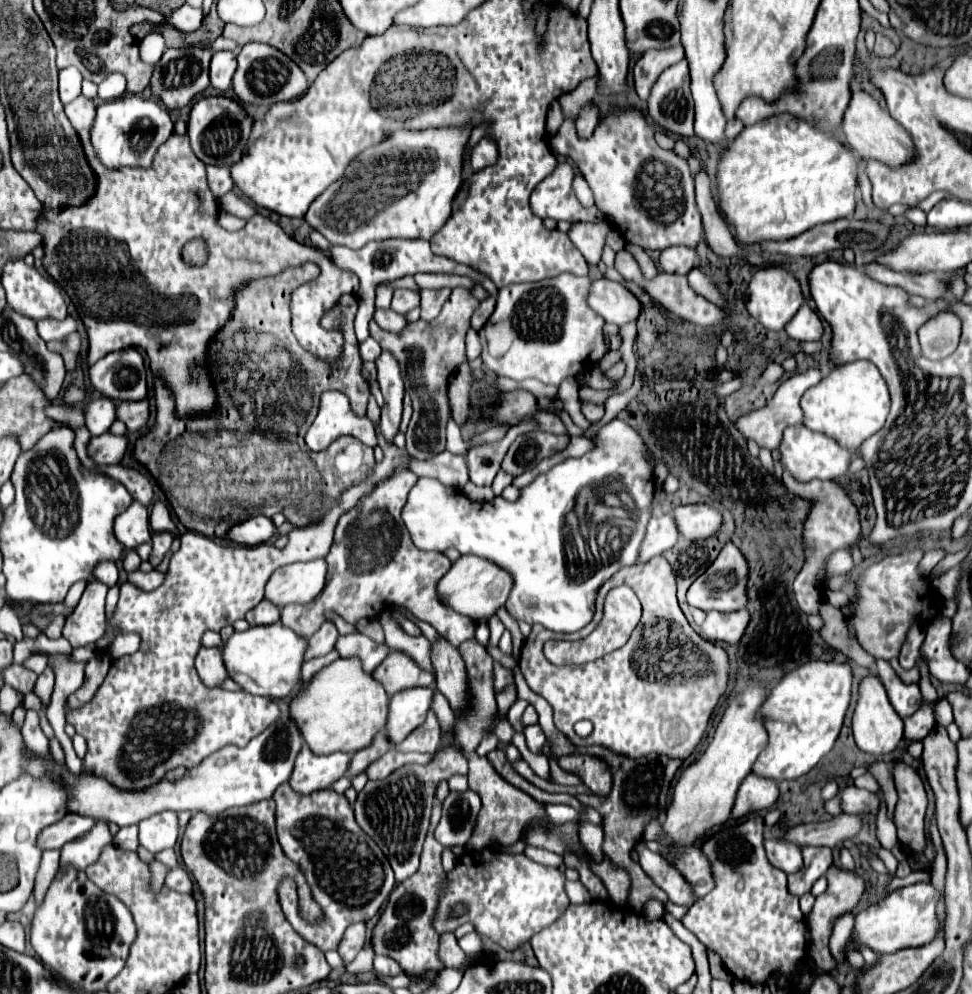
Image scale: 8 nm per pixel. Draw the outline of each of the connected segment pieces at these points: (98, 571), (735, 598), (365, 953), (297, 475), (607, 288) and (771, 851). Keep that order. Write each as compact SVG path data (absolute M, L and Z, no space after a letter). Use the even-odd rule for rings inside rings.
M106 560L106 562L98 562L98 566L94 568L94 574L92 574L96 580L108 584L108 586L114 586L118 582L118 568L116 568L116 562L114 560Z
M728 542L716 562L688 588L688 604L694 608L700 608L704 612L718 610L718 612L734 612L746 606L746 582L748 582L748 564L740 550Z
M369 944L358 953L356 958L350 964L346 966L346 970L352 975L372 971L374 957L374 948L372 944Z
M311 262L301 267L288 268L286 272L270 278L256 278L250 280L246 286L234 288L234 310L228 318L226 326L218 330L218 334L212 338L212 362L218 362L218 368L210 368L208 374L214 380L214 392L216 392L216 404L214 410L208 416L196 416L196 418L182 418L176 414L174 406L174 392L164 382L162 376L156 376L154 388L156 388L156 424L154 428L142 436L136 442L134 456L138 462L142 462L150 474L156 478L160 488L164 490L168 502L172 504L178 520L194 532L200 532L204 536L214 536L220 540L226 540L226 534L232 526L244 522L244 518L256 516L256 514L268 514L268 510L282 510L286 520L290 520L294 526L304 526L310 522L316 522L324 510L328 510L340 496L342 490L348 486L354 486L362 482L370 468L374 466L374 450L352 436L342 436L330 448L324 452L310 452L304 444L304 434L310 428L310 424L316 418L318 412L318 400L324 390L340 390L348 396L353 412L358 416L367 413L370 390L366 390L366 380L360 376L360 354L358 354L358 340L354 334L354 316L358 310L358 298L354 294L344 294L338 304L326 313L320 321L326 330L337 330L344 336L344 346L338 356L336 372L330 372L334 364L324 360L310 360L314 358L308 350L304 350L290 324L290 292L297 287L310 282L320 274L320 268ZM312 366L324 366L320 368L318 380L312 382ZM286 372L300 372L296 384L286 386ZM343 452L343 460L339 460L336 466L336 456ZM296 488L300 488L300 508L296 508Z
M606 276L592 280L586 302L598 316L616 326L624 326L640 314L638 298L628 288Z
M766 838L764 846L766 846L768 860L770 860L770 864L774 868L784 870L786 874L792 874L792 872L802 868L800 846L790 844L790 842L782 840L782 838Z

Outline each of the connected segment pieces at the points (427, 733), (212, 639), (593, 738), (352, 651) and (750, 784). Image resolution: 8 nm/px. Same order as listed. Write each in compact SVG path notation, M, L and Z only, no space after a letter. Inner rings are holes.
M430 710L426 722L418 726L400 746L396 746L396 750L434 754L438 750L438 744L440 744L440 726L436 714Z
M208 631L203 635L202 645L205 647L216 647L222 652L224 642L221 639L220 633Z
M656 556L650 562L636 564L630 568L624 568L616 572L599 590L595 601L595 613L593 619L581 630L572 634L561 636L561 639L574 641L588 636L600 623L603 616L604 600L608 592L620 584L630 586L636 596L642 602L642 620L632 632L626 646L622 646L616 652L606 654L604 658L584 664L584 666L554 666L546 660L542 652L544 634L550 632L540 624L532 626L530 638L524 642L522 648L522 660L520 670L530 686L532 692L540 694L554 710L554 724L558 732L562 732L574 746L594 746L600 744L608 748L610 752L624 756L624 758L644 758L646 754L660 752L668 754L668 758L688 758L698 742L704 736L704 730L708 726L710 714L718 702L718 698L726 692L728 682L728 656L726 652L700 638L688 624L686 616L682 614L678 600L676 600L676 576L672 572L670 562L664 556ZM578 720L590 720L594 724L594 732L586 738L580 738L574 732L574 724Z
M352 632L352 634L340 636L336 642L336 650L340 652L342 658L358 656L364 664L364 670L368 670L368 672L376 670L390 652L390 648L386 644L378 644L362 632Z
M748 774L746 780L742 782L732 814L736 818L750 814L750 812L758 812L758 810L766 810L770 806L776 804L778 800L778 784L770 778L762 778L758 774Z

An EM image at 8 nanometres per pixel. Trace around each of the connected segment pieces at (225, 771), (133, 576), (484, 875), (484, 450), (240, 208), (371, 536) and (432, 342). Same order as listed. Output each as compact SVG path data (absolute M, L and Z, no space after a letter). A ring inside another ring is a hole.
M282 714L274 726L268 726L262 734L252 738L248 746L224 746L222 750L210 754L200 766L186 772L186 776L178 782L160 782L150 790L140 792L124 792L114 788L110 782L98 776L80 774L74 778L66 768L60 768L54 762L54 770L62 778L68 790L68 810L78 814L88 814L98 820L110 820L114 824L130 826L138 824L140 820L164 812L164 810L190 810L190 812L208 812L218 814L232 806L246 806L260 800L272 798L274 790L290 780L294 760L304 746L304 738L290 714Z
M134 570L134 572L128 572L128 582L132 582L134 586L142 588L142 590L154 590L162 584L164 580L164 574L152 570L152 572L140 572L140 570Z
M494 848L472 852L468 860L462 856L456 860L452 872L448 872L448 886L438 904L434 918L436 932L452 932L464 922L472 922L476 932L488 936L504 950L516 950L520 944L528 942L536 932L550 926L570 904L564 892L564 874L556 868L540 866L528 860L524 854L510 856L500 854ZM462 902L466 912L454 916L454 906Z
M530 422L522 424L522 426L516 426L512 430L506 432L506 436L500 440L500 442L490 442L490 444L484 444L484 446L476 446L472 450L468 450L466 454L466 464L468 464L468 472L470 472L470 480L476 484L476 486L490 486L494 476L498 474L500 470L500 462L508 450L508 446L514 442L514 438L522 432L530 432L534 430L536 426Z
M233 191L222 196L218 202L220 202L220 208L222 208L222 210L226 210L226 212L230 212L230 214L234 214L234 216L240 216L240 218L244 218L244 220L250 220L250 218L256 214L254 206Z
M398 470L394 478L380 482L370 496L362 498L354 510L340 518L334 532L334 544L326 556L328 576L324 590L314 602L284 606L280 618L284 626L310 638L322 626L324 610L336 610L346 622L354 624L360 618L376 618L380 610L398 604L416 618L432 624L438 634L448 638L454 646L474 636L476 622L450 610L450 606L438 598L438 580L450 570L452 562L440 552L418 550L400 518L400 510L416 480L418 478L412 472Z
M454 288L438 318L430 322L424 320L412 322L406 326L406 330L402 330L402 334L390 334L388 330L382 330L374 320L370 320L370 336L378 340L382 348L398 356L398 362L404 368L406 392L412 396L412 406L414 406L414 414L406 432L406 450L410 456L418 460L432 458L434 454L446 450L448 376L468 360L464 348L464 336L470 328L470 316L476 310L476 306L478 300L472 298L472 294L466 288Z

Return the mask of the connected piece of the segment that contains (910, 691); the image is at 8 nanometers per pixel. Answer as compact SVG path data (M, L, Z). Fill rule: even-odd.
M884 660L876 662L876 670L878 670L878 676L880 676L880 680L888 692L888 698L890 698L894 710L898 712L898 716L908 718L910 714L914 714L918 710L918 704L922 702L918 684L904 684L896 676L892 666Z

